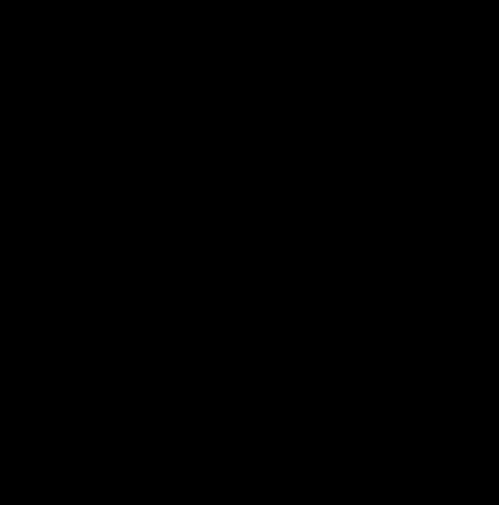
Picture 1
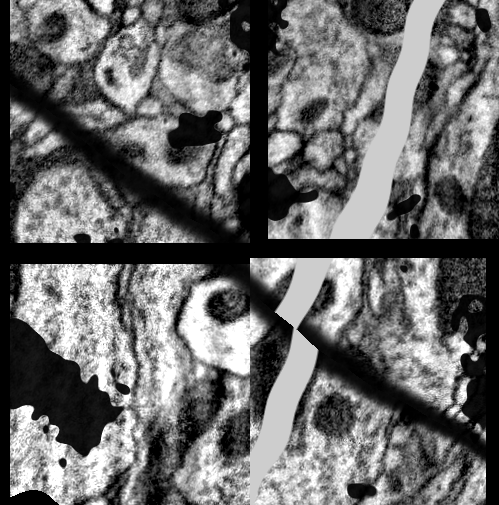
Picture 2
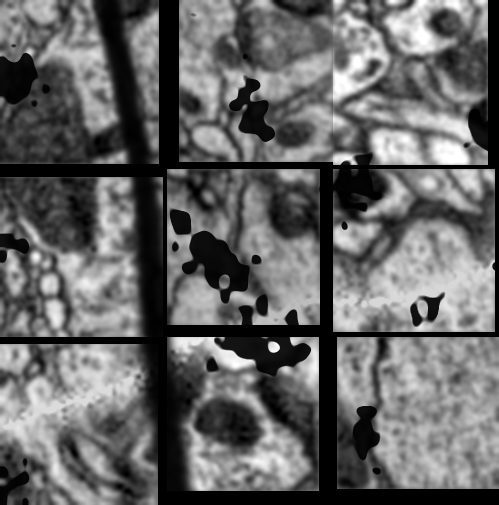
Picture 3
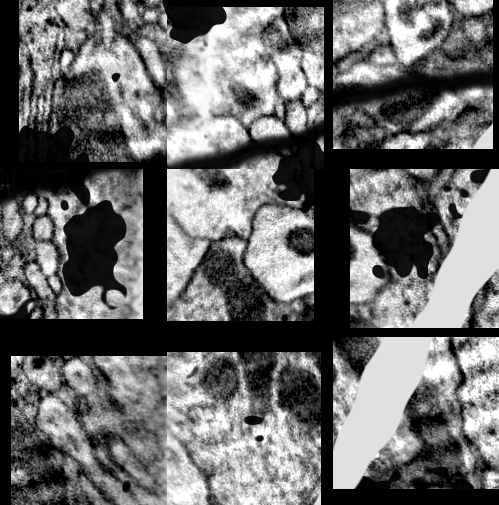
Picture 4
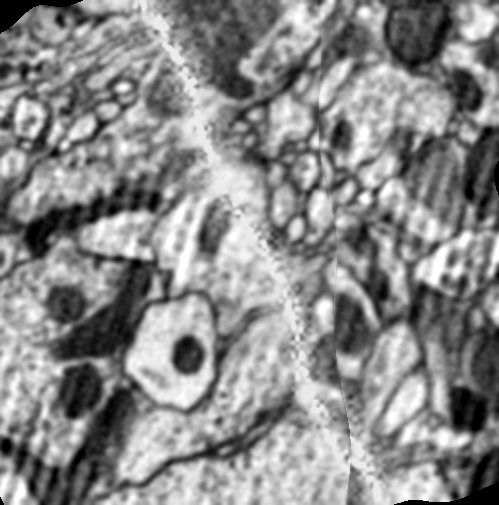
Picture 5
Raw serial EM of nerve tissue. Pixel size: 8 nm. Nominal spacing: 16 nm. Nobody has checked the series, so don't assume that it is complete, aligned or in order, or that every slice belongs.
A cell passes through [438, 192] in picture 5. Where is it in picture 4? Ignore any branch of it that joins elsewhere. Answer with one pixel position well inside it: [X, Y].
[339, 10]

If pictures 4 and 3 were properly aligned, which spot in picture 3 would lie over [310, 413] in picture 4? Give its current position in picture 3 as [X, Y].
[237, 435]

